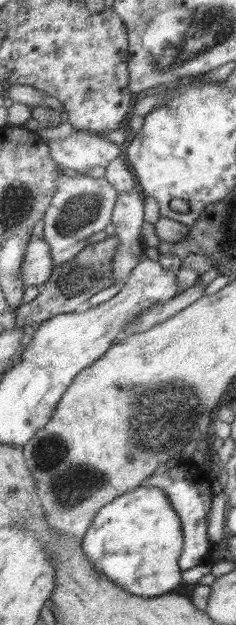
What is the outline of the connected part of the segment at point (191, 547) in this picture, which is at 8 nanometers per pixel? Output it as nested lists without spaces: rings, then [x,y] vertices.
[[[198,461],[180,462],[172,468],[157,470],[151,474],[143,486],[154,487],[165,494],[166,500],[179,517],[183,534],[183,550],[179,555],[178,566],[180,570],[187,570],[193,566],[210,562],[210,553],[216,545],[207,537],[207,513],[210,510],[213,494],[211,493],[212,476],[201,469]]]

